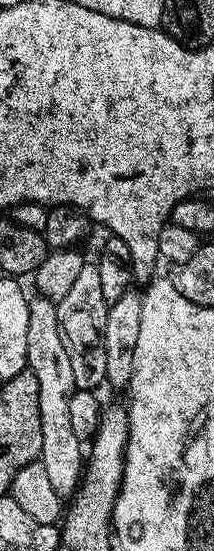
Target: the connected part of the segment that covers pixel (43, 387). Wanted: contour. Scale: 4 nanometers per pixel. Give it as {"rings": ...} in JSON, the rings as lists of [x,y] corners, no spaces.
{"rings":[[[44,297],[32,298],[29,302],[27,367],[37,378],[38,385],[42,435],[39,462],[47,470],[48,479],[51,480],[52,488],[59,499],[67,501],[82,482],[85,449],[83,441],[77,437],[70,422],[69,401],[77,390],[77,385],[73,380],[73,365],[70,364],[67,346],[63,344],[63,332],[59,330],[55,309],[56,304]]]}

